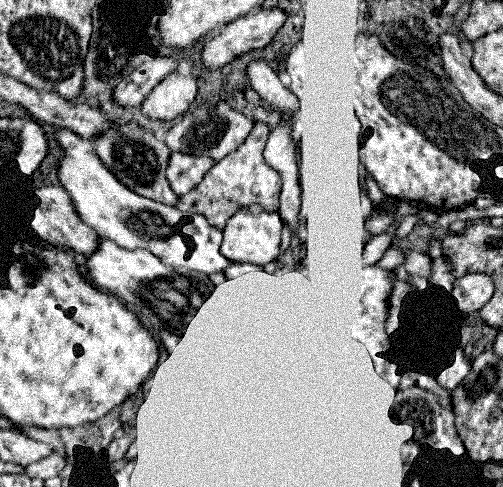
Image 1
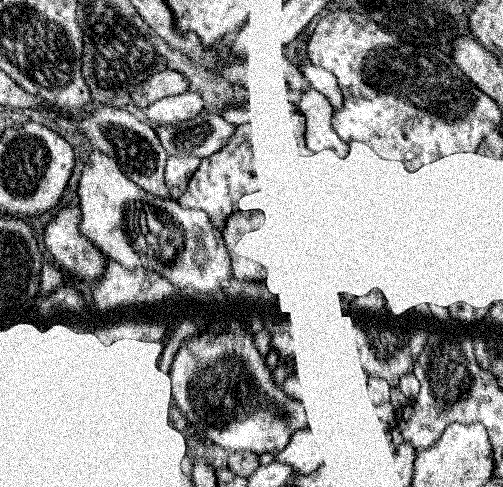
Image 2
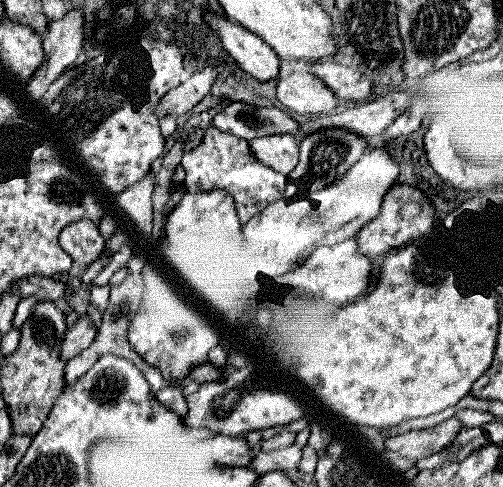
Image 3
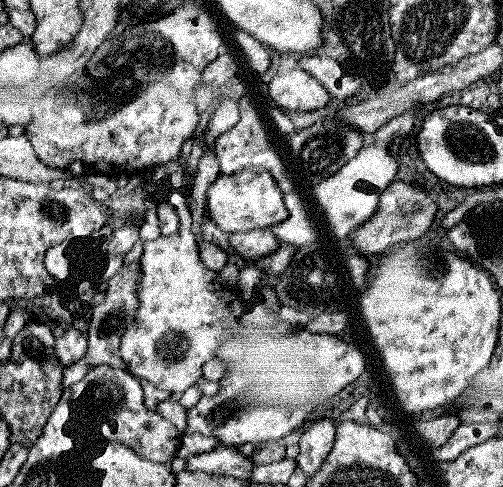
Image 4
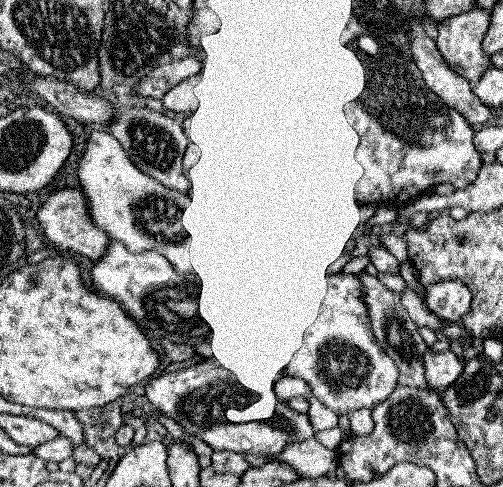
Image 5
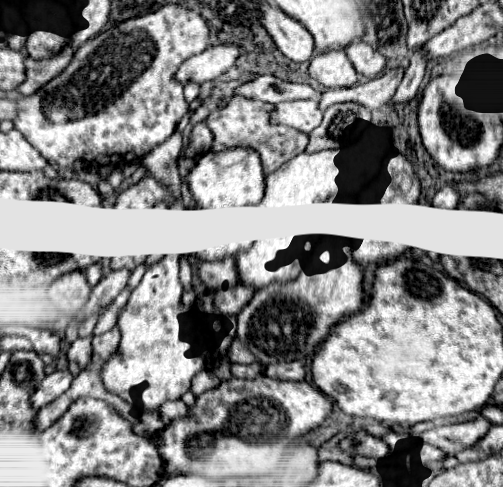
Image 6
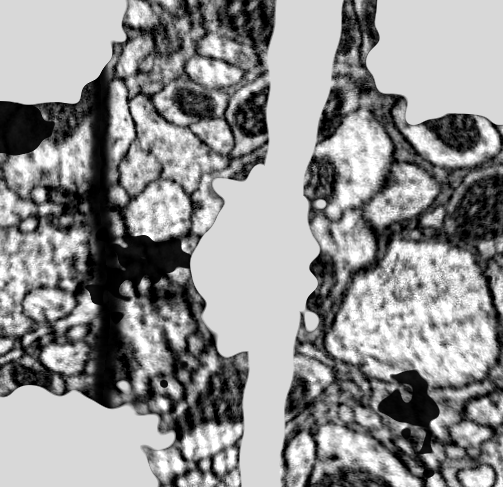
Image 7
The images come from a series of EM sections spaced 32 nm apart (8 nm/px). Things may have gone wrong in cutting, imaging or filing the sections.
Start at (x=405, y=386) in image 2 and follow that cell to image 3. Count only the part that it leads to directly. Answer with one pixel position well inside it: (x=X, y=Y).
(x=124, y=300)

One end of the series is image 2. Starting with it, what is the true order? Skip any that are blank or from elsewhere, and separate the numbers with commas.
2, 7, 5, 1, 4, 3, 6

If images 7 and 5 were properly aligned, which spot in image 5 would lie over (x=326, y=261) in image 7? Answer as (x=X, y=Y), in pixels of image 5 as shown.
(x=147, y=290)

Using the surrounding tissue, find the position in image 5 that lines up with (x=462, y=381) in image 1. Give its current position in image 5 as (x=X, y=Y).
(x=456, y=383)

